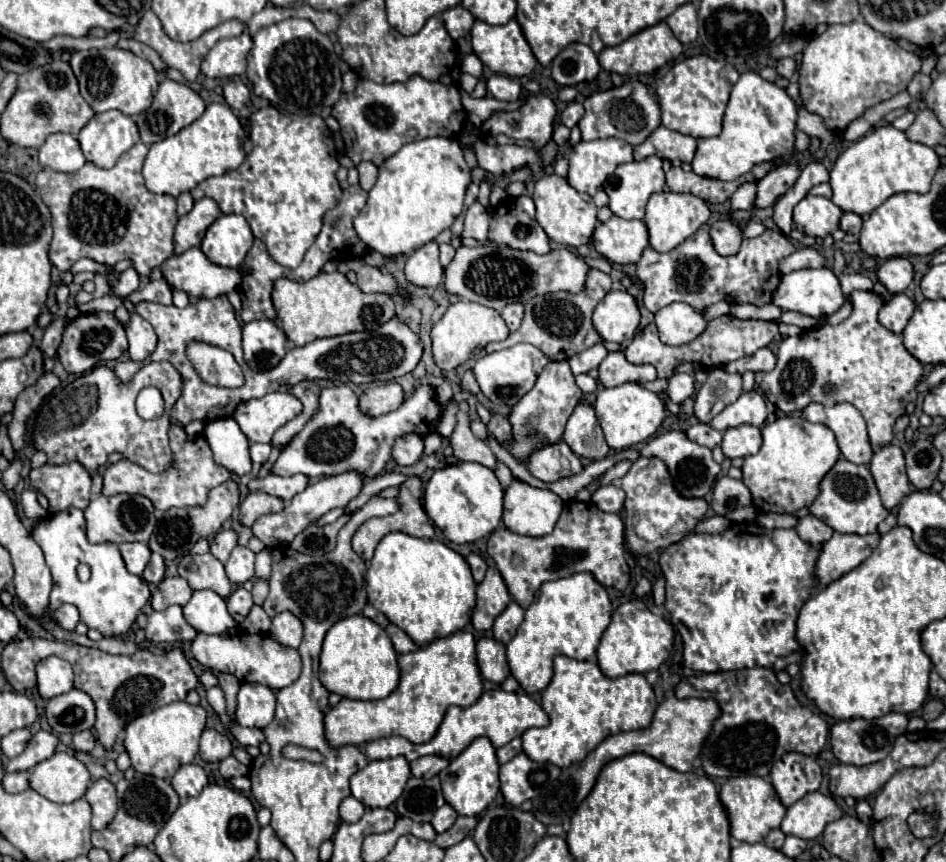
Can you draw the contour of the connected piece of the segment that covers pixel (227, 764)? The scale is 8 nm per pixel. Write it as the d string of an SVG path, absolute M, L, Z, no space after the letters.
M228 756L226 760L220 762L220 774L222 774L226 780L230 780L230 778L234 778L234 776L244 776L244 774L248 774L248 768L246 768L244 764L240 764L234 756Z

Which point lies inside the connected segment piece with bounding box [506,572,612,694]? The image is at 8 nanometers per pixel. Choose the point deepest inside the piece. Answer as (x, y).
(568, 615)

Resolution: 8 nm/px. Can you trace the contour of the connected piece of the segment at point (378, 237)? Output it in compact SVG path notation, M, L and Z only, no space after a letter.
M442 136L424 138L418 142L410 142L402 146L394 156L390 156L382 166L374 188L370 190L370 198L362 212L354 218L354 230L358 238L372 250L392 256L392 254L410 254L414 248L432 242L444 228L450 228L454 218L464 210L464 194L470 186L470 168L464 160L462 148L456 140L448 140Z

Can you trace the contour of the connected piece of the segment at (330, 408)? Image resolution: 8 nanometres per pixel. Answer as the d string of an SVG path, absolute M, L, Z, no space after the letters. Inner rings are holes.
M422 384L418 386L412 396L408 396L402 406L394 412L388 412L386 416L370 418L364 416L356 408L356 394L348 386L332 386L324 388L320 392L320 410L318 414L306 424L298 436L290 444L284 446L280 452L272 472L278 476L294 476L294 474L306 474L310 476L334 476L342 474L344 470L358 470L366 478L374 478L382 474L386 464L392 458L392 446L398 436L418 432L420 436L426 436L436 430L442 416L442 406L436 400L436 392L432 386ZM344 444L350 444L350 448L344 450Z

